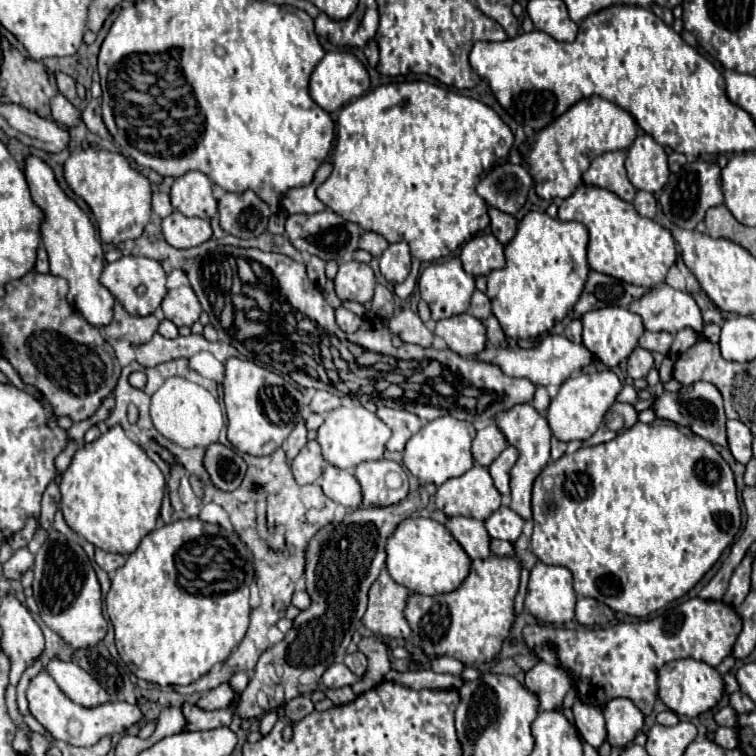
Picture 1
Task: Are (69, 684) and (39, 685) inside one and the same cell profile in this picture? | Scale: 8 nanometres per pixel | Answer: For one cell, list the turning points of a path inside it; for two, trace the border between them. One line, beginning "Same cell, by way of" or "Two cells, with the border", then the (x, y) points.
Two cells, with the border (45, 669), (54, 678), (60, 690), (72, 702), (76, 702), (76, 704), (84, 706), (84, 708), (96, 708), (96, 706), (113, 701)

